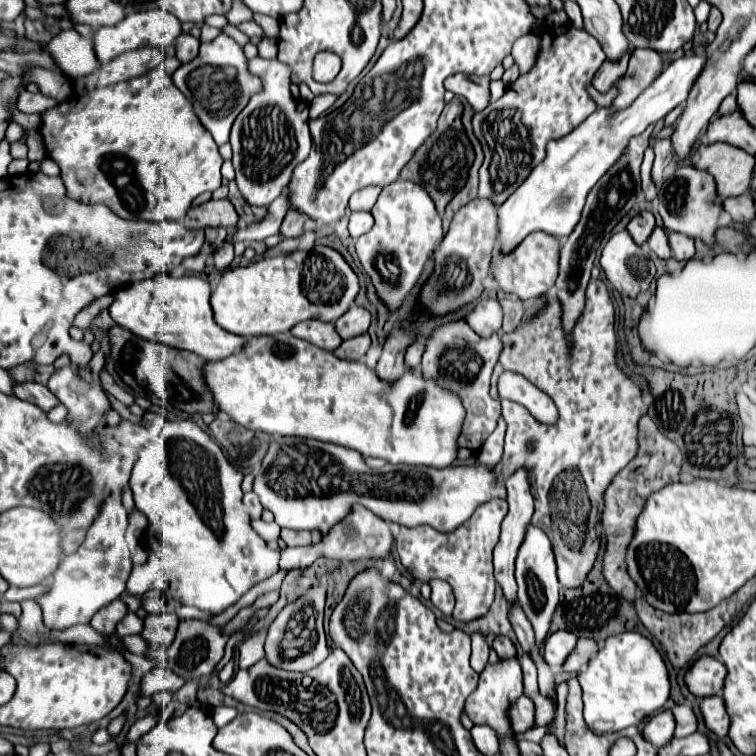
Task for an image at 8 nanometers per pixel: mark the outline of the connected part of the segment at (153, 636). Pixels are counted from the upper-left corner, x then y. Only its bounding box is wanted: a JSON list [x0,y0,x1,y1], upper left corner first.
[141,613,177,649]

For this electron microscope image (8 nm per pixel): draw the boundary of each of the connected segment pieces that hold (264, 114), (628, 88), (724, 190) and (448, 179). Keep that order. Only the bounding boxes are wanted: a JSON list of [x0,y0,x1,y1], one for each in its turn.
[[231,57,311,207],[611,49,661,109],[693,143,755,199],[401,99,475,213]]

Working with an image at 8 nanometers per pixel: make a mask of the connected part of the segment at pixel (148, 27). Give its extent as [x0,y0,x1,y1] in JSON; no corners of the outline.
[93,9,181,63]

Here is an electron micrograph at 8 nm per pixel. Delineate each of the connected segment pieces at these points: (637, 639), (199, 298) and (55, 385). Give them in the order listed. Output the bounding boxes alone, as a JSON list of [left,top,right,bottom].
[[577,633,669,735],[109,273,245,361],[47,365,111,437]]

